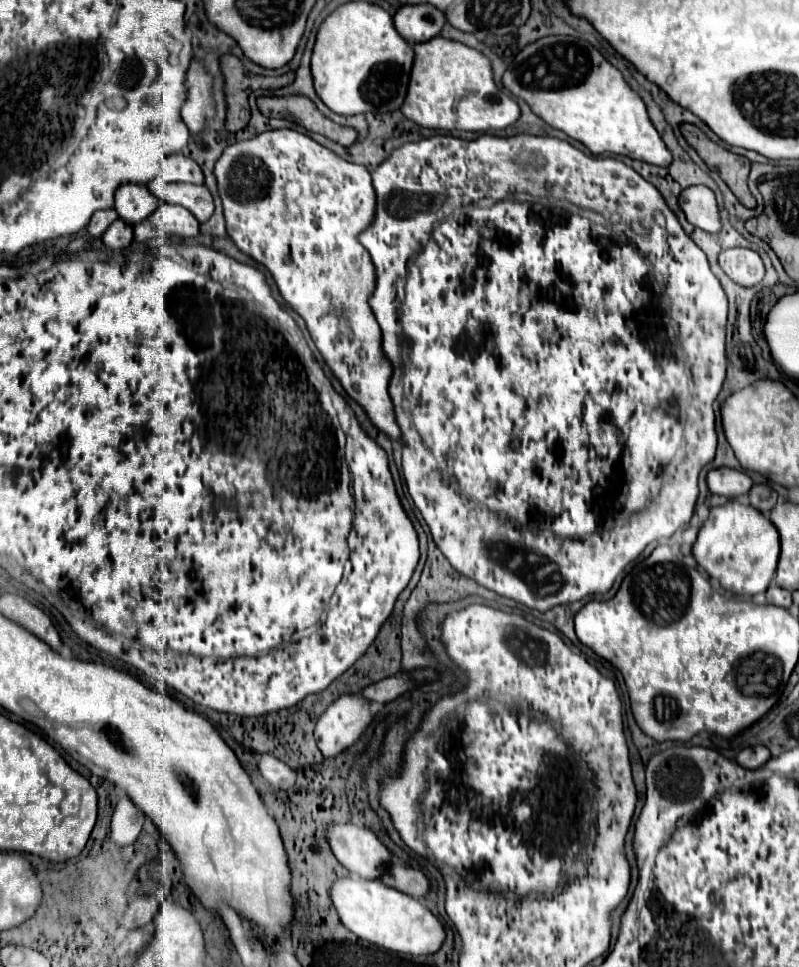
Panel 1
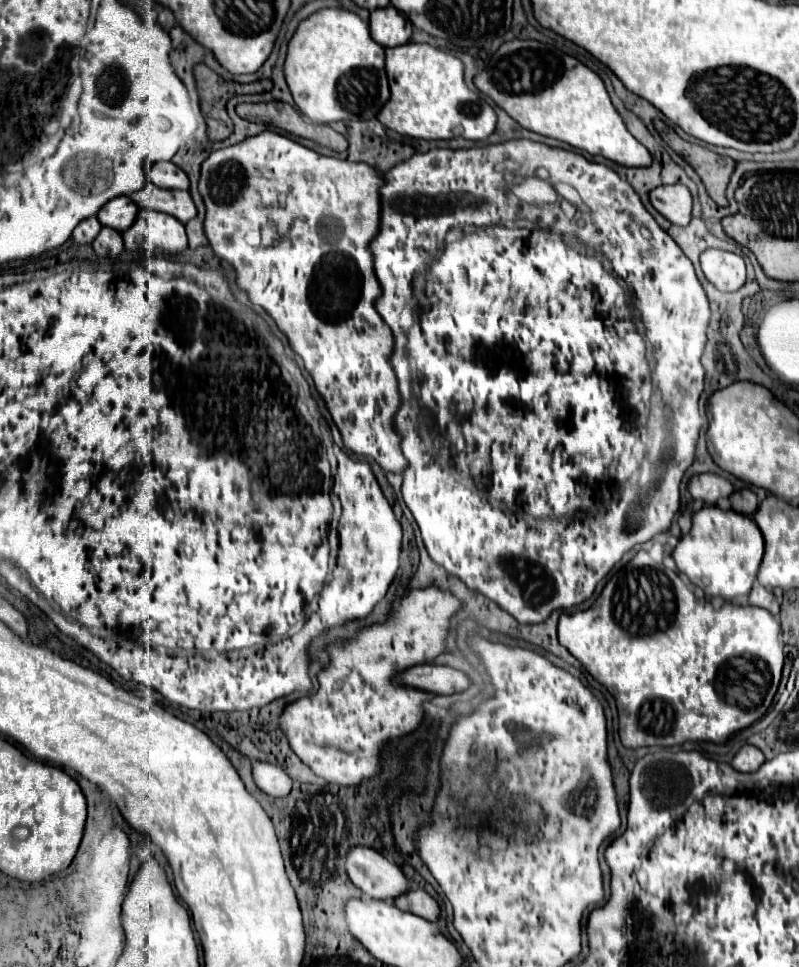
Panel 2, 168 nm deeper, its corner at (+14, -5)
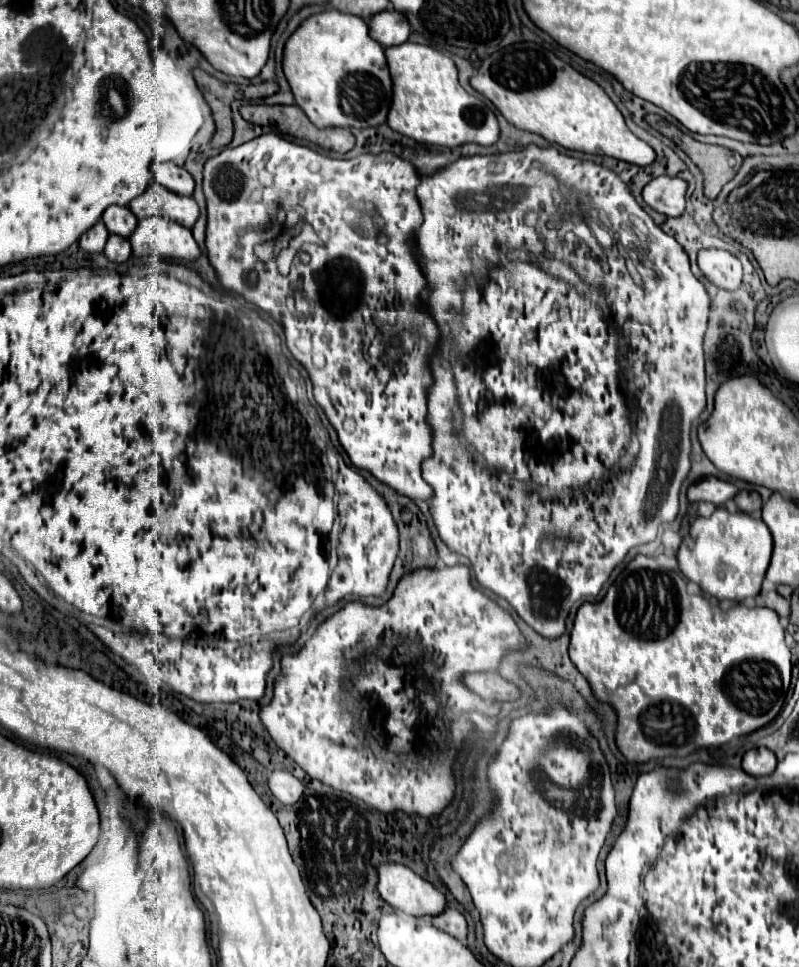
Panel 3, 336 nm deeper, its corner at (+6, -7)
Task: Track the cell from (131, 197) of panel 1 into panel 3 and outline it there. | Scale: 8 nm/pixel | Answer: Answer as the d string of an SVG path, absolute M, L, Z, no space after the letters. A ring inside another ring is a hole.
M110 206L102 214L102 222L106 224L110 234L118 234L118 236L128 238L136 228L138 218L128 210L128 206Z

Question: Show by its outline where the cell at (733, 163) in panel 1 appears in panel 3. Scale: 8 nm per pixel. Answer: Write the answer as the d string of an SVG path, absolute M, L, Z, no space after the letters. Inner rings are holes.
M670 128L670 138L688 154L688 158L702 170L704 174L704 194L710 200L716 200L722 186L730 182L742 166L742 156L722 148L722 146L708 146L696 142L692 136L680 132L678 128Z

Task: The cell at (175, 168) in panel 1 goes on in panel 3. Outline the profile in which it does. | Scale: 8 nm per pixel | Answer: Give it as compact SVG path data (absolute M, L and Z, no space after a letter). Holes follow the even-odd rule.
M172 162L152 164L152 174L154 180L160 182L170 192L178 192L182 196L190 196L194 192L194 178L190 176L190 172Z

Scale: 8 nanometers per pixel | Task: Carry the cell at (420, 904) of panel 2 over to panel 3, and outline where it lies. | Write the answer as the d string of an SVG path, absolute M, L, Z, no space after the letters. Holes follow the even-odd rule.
M446 906L444 912L440 912L438 916L432 916L430 918L432 924L436 928L440 928L442 932L458 938L460 942L466 942L466 934L468 934L468 928L466 928L466 918L456 910L456 908L450 908Z

